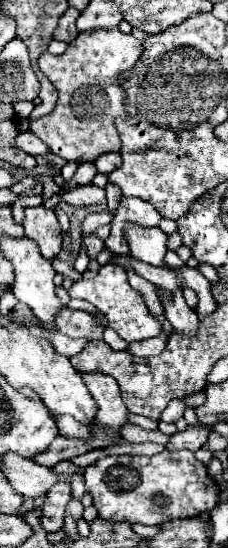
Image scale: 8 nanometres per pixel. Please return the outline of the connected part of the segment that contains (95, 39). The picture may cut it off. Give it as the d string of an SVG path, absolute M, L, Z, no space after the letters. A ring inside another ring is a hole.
M94 29L84 31L68 45L62 55L42 53L38 67L52 81L58 91L58 103L54 111L30 123L30 131L36 133L52 153L68 161L94 161L102 153L118 151L120 137L114 121L126 119L124 111L124 89L118 81L122 71L134 67L142 55L142 45L130 33L116 29ZM82 113L82 117L78 117Z

